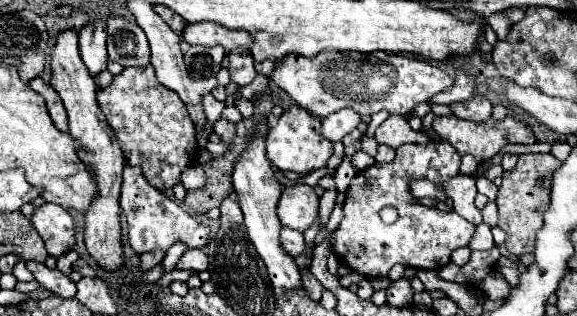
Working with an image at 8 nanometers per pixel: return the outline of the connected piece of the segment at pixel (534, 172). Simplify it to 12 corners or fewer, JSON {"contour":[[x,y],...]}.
{"contour":[[521,154],[497,192],[505,248],[533,250],[543,226],[551,154]]}

